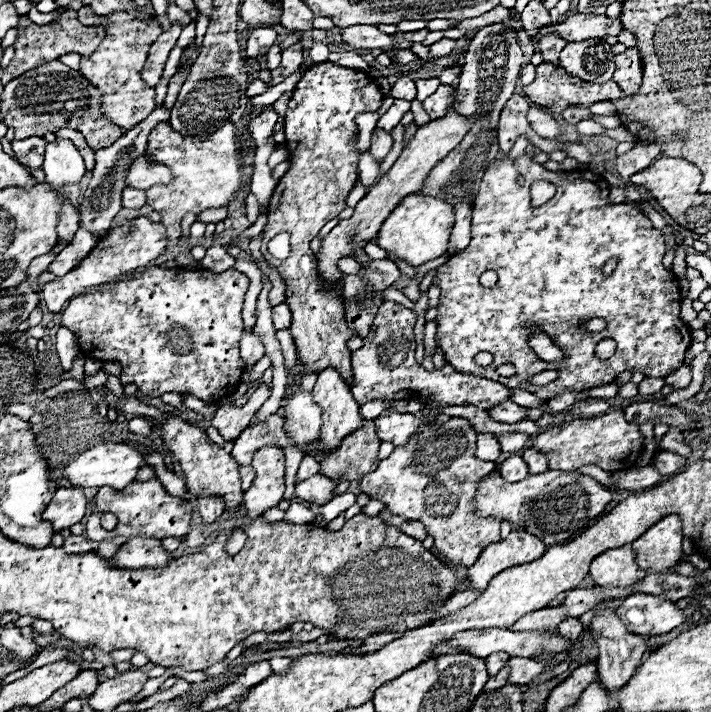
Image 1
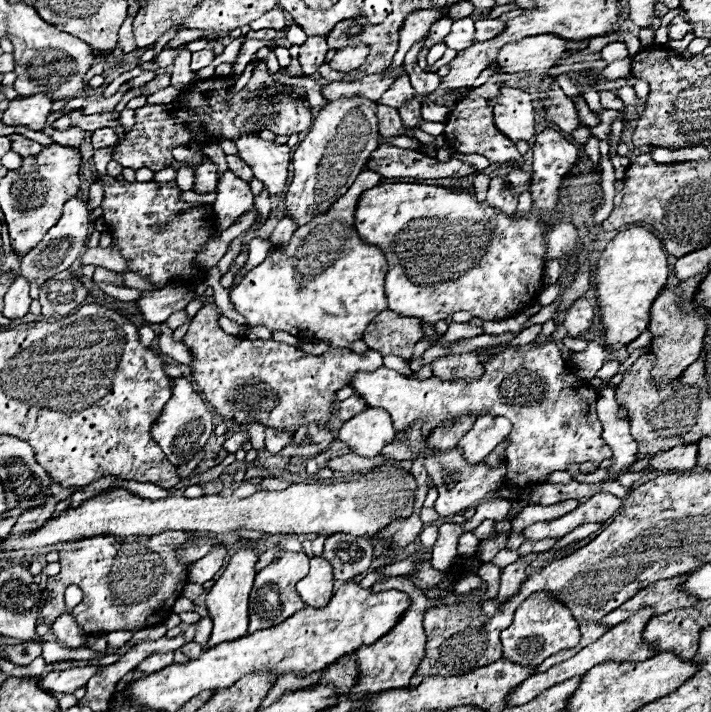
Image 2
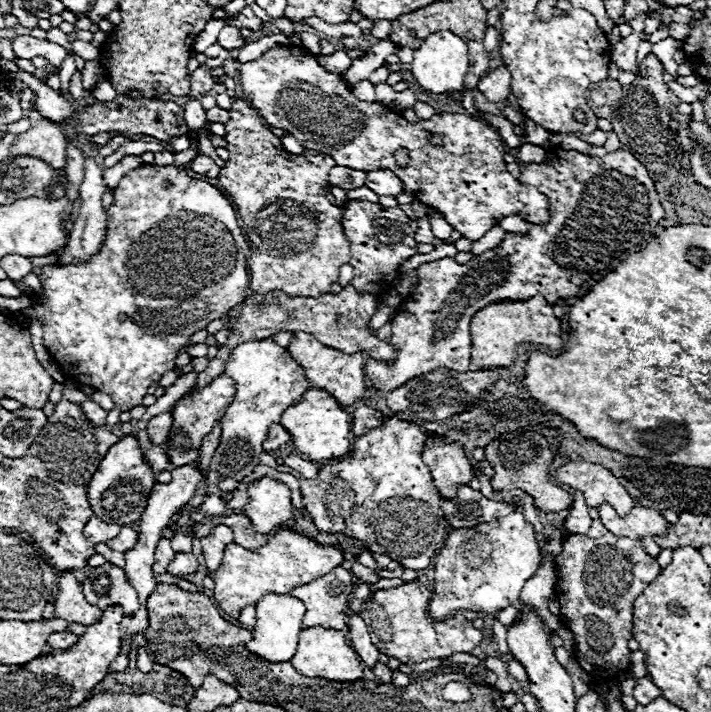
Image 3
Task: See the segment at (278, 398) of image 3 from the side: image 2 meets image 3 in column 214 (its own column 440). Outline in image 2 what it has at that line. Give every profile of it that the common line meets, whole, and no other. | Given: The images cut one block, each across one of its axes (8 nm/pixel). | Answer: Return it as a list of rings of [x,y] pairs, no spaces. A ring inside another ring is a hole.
[[[450,448],[446,452],[428,450],[426,458],[424,458],[424,468],[432,478],[432,484],[440,492],[440,496],[434,504],[436,512],[440,516],[454,516],[454,514],[464,512],[466,508],[476,506],[478,500],[482,500],[488,492],[498,490],[498,486],[506,480],[506,462],[498,464],[496,468],[490,468],[486,462],[480,462],[478,466],[474,466],[474,464],[466,462],[466,458],[462,458],[460,448]]]

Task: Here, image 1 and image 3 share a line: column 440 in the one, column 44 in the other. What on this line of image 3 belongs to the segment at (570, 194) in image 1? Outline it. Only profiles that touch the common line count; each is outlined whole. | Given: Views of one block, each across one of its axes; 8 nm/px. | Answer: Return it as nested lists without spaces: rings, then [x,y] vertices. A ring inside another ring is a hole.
[[[142,166],[142,168],[136,168],[136,170],[130,170],[128,174],[124,174],[124,178],[118,182],[116,190],[114,190],[114,202],[110,204],[110,208],[106,210],[106,234],[104,234],[104,242],[100,246],[100,250],[90,256],[86,262],[80,262],[80,264],[72,264],[72,266],[60,266],[58,264],[52,264],[52,266],[42,266],[40,270],[40,282],[42,282],[42,288],[44,288],[44,294],[34,294],[32,296],[32,302],[34,306],[32,308],[26,308],[26,310],[18,310],[18,312],[12,312],[12,316],[18,320],[18,322],[30,322],[30,320],[36,320],[42,324],[42,330],[44,330],[44,348],[48,350],[50,358],[58,364],[60,372],[64,374],[66,380],[70,382],[82,382],[94,390],[100,390],[104,394],[108,394],[116,408],[118,410],[132,410],[134,406],[142,404],[142,398],[146,396],[146,390],[152,382],[158,382],[162,378],[164,372],[168,370],[174,370],[176,366],[176,358],[180,354],[180,350],[186,346],[188,338],[206,328],[212,320],[224,316],[230,308],[234,308],[236,304],[244,302],[246,300],[246,292],[248,292],[248,272],[246,272],[246,254],[248,254],[248,244],[240,232],[240,226],[238,226],[238,220],[236,220],[236,212],[230,204],[230,200],[224,198],[224,194],[220,190],[216,190],[212,184],[204,182],[204,180],[196,180],[196,178],[190,178],[186,174],[186,170],[182,168],[176,168],[176,166]],[[164,180],[170,180],[172,186],[170,188],[162,188],[162,182]]]

